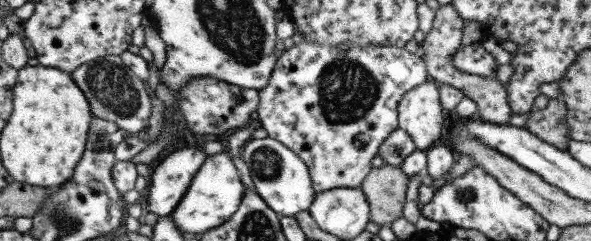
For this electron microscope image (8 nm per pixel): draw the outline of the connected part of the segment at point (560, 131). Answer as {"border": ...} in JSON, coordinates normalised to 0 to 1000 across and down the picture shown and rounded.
{"border":[[[929,407],[919,452],[902,452],[890,494],[890,535],[948,627],[959,627],[964,548],[958,515],[958,440],[942,407]]]}

